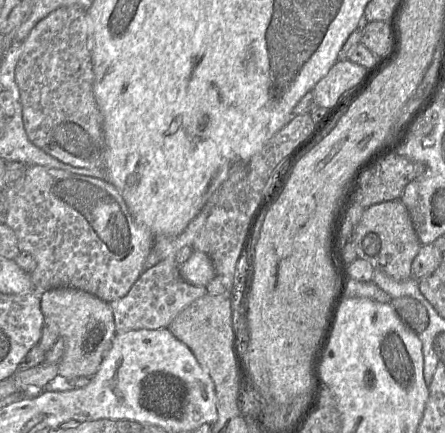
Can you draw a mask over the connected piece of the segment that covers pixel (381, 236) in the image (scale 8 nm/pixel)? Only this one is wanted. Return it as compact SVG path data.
M400 200L374 204L363 212L353 233L357 257L368 261L396 281L411 278L411 266L422 245L415 232L410 214Z

